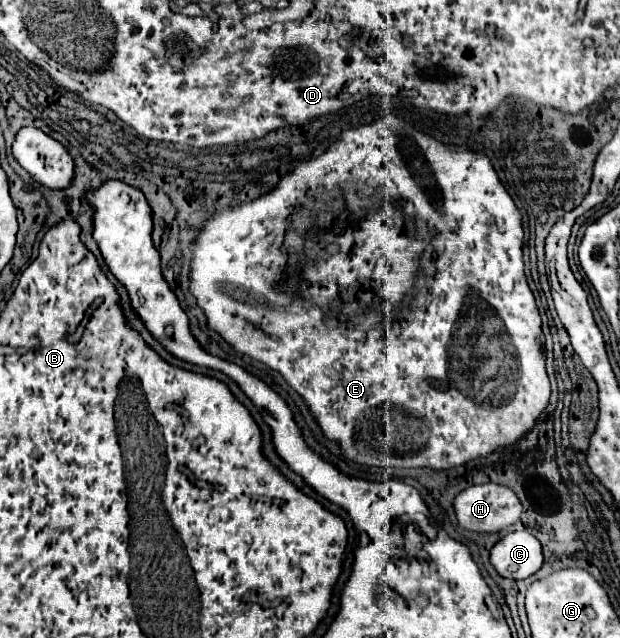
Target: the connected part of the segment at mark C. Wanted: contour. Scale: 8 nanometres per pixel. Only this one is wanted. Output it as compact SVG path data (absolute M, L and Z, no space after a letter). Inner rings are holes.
M527 530L509 532L493 546L491 564L505 578L529 578L543 564L541 542Z

